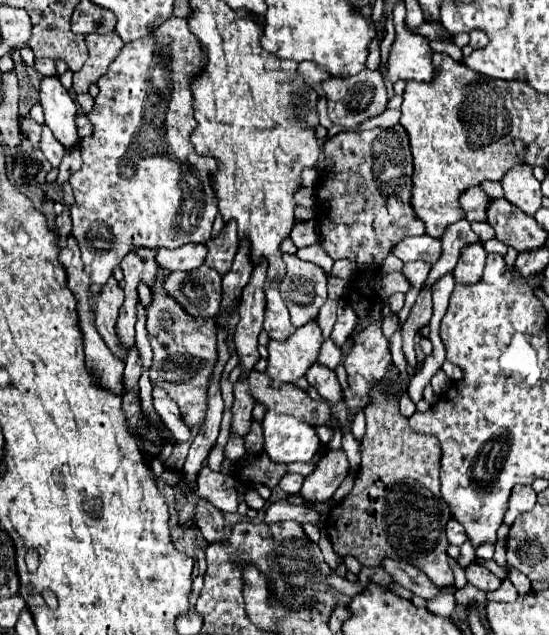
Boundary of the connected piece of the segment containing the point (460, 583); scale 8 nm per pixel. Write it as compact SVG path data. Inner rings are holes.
M448 556L448 562L454 573L454 586L457 586L457 589L463 588L467 584L465 571L458 565L456 559Z

